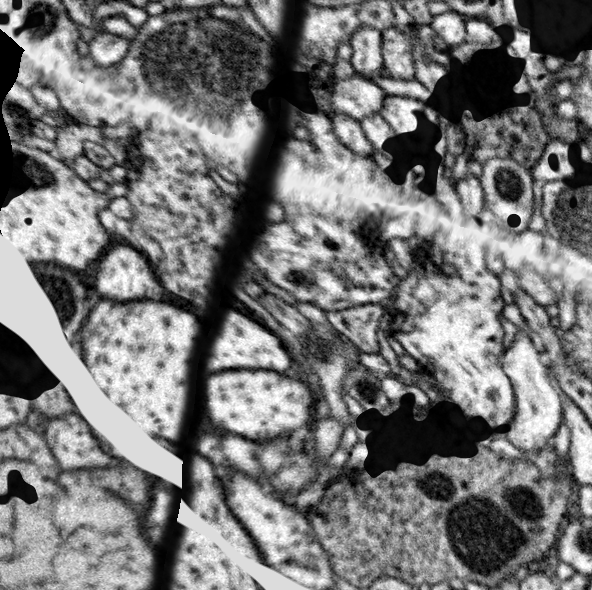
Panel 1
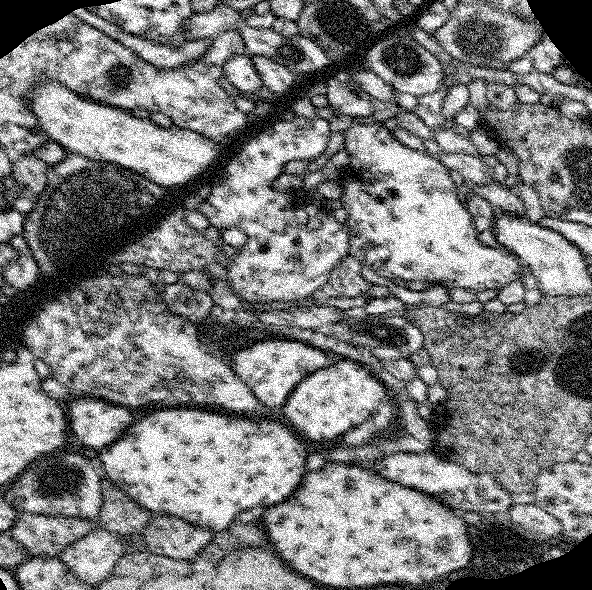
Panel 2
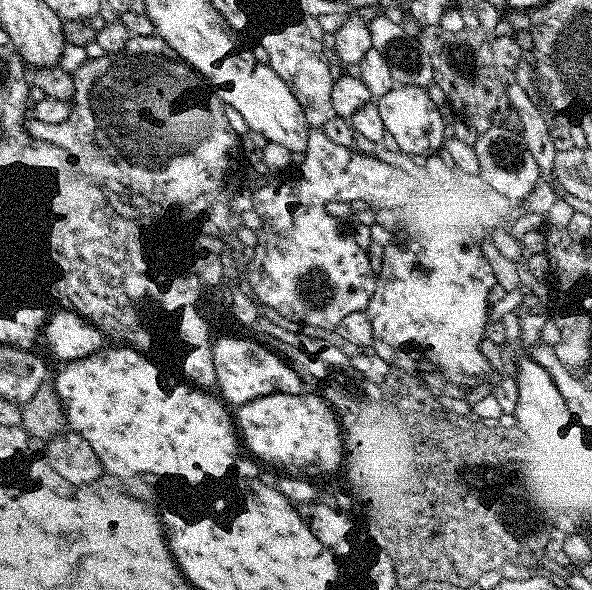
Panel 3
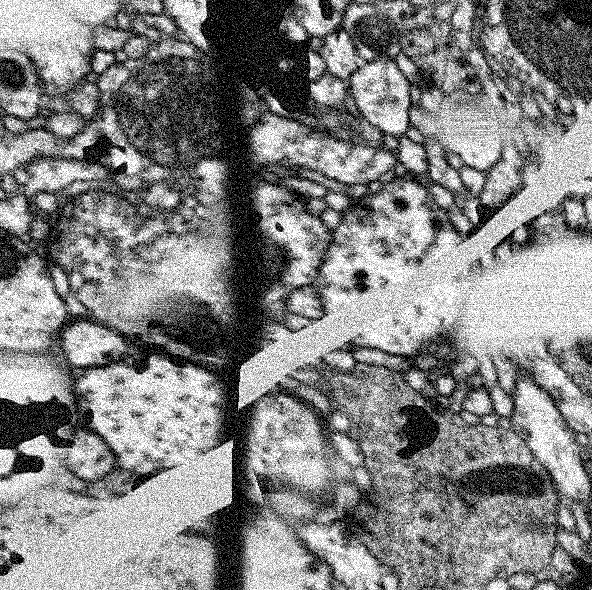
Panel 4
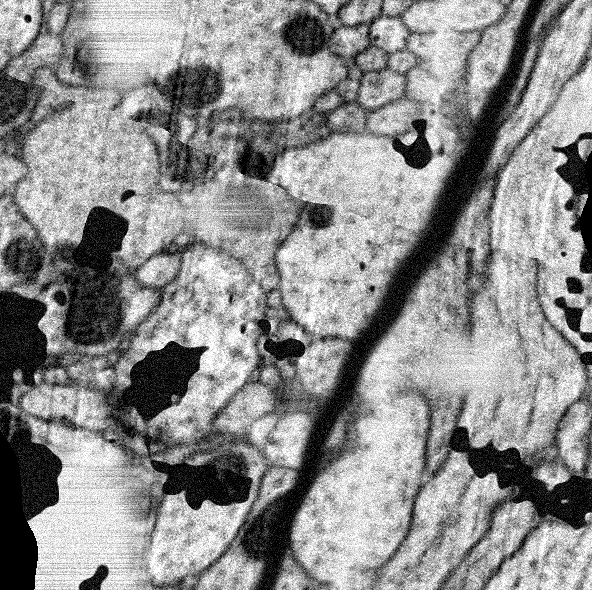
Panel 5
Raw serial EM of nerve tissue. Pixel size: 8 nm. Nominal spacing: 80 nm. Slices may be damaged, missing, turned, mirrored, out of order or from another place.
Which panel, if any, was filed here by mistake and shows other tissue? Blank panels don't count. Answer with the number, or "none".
5

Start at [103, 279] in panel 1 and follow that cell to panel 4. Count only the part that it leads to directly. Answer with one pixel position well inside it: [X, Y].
[89, 345]

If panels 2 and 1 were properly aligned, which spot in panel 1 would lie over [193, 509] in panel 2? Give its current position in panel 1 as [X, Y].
[129, 407]

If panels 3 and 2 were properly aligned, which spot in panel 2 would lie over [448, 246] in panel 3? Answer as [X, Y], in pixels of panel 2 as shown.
[393, 166]

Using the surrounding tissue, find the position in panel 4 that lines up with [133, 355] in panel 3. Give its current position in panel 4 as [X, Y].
[163, 359]

